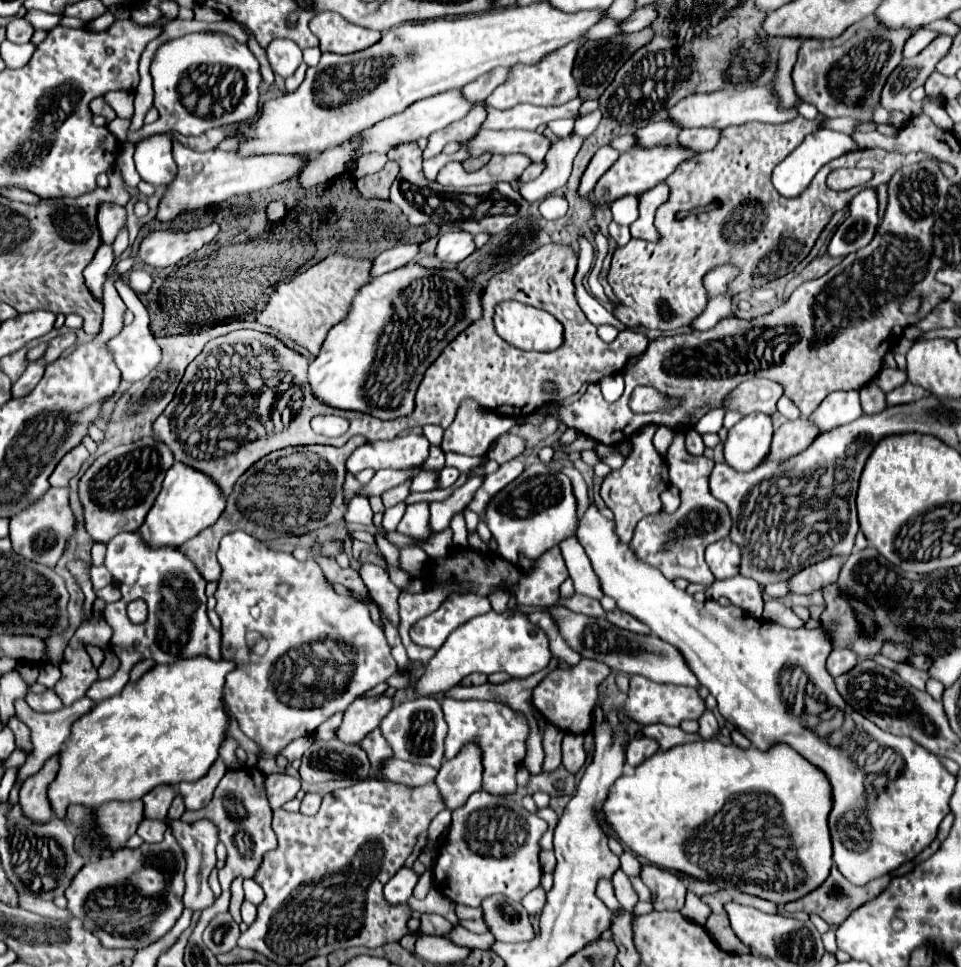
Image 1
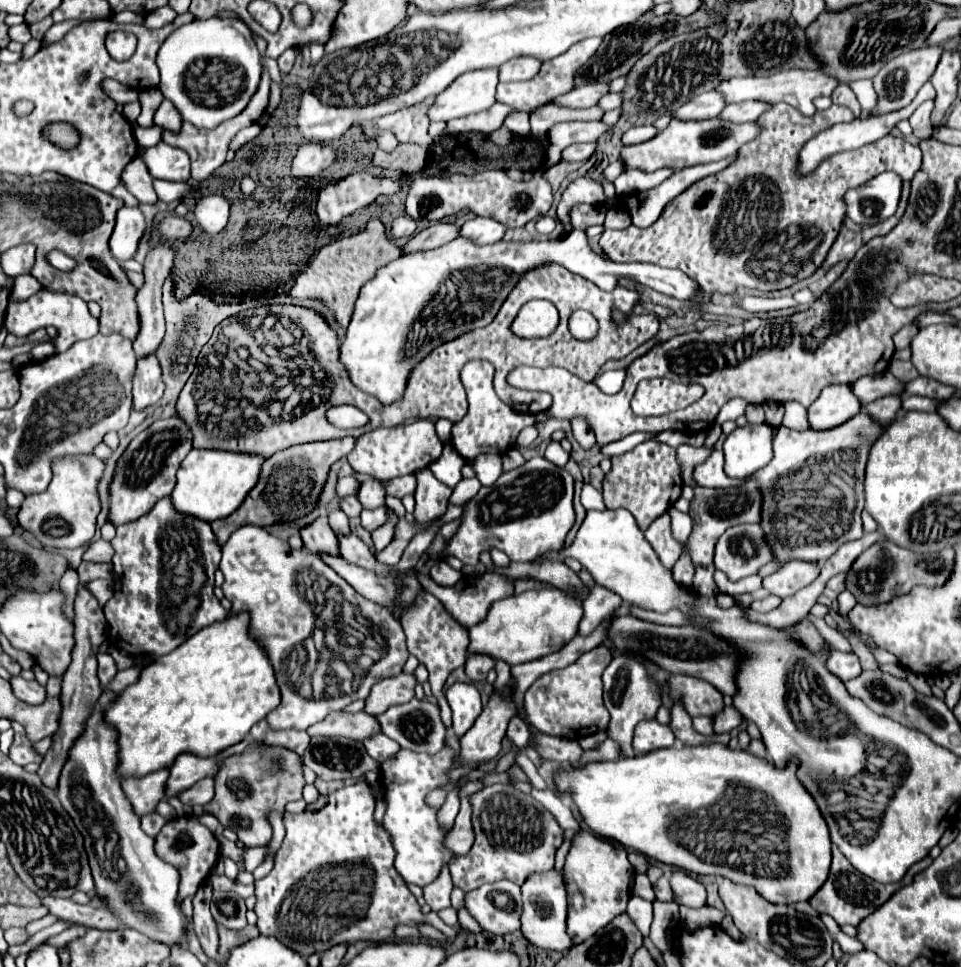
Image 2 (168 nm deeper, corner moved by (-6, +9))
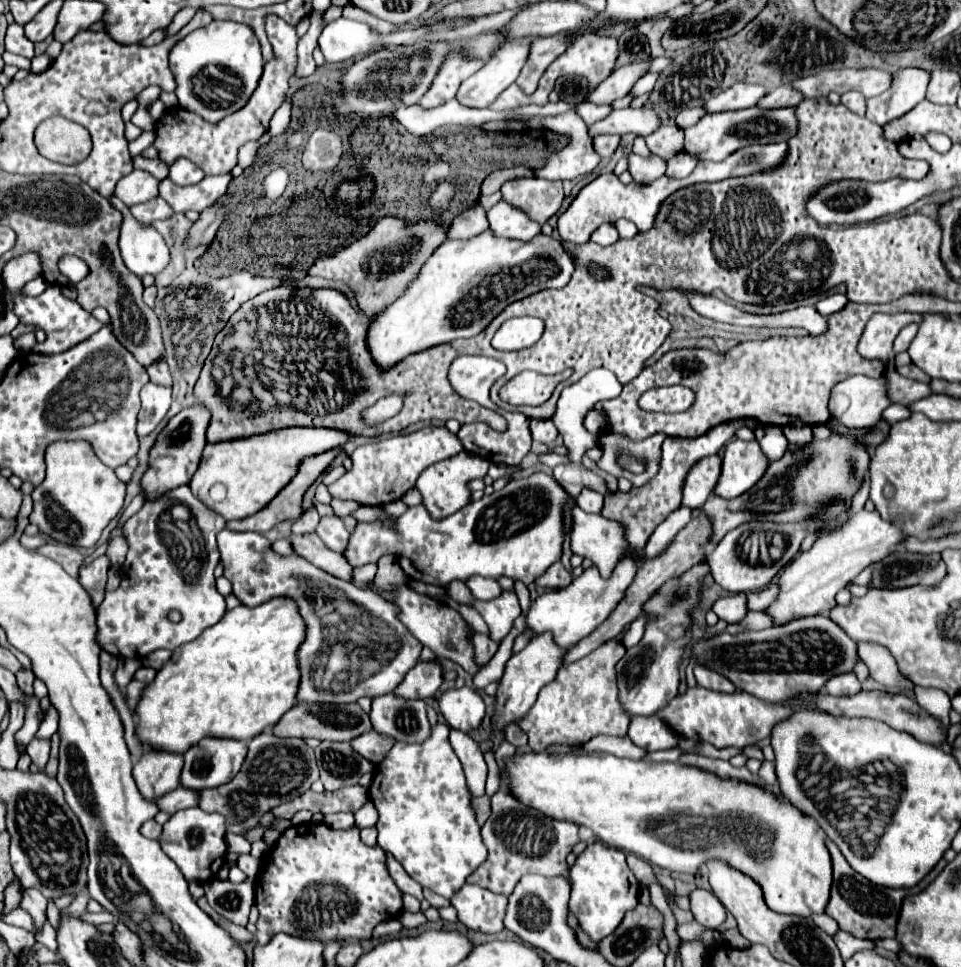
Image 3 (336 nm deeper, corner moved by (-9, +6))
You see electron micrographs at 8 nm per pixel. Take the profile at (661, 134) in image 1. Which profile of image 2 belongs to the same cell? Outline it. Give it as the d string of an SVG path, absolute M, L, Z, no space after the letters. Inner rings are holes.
M708 91L708 93L694 95L690 101L686 101L674 113L674 117L680 121L704 121L704 119L716 117L724 109L724 105L726 103L722 101L722 97L718 97L718 93Z

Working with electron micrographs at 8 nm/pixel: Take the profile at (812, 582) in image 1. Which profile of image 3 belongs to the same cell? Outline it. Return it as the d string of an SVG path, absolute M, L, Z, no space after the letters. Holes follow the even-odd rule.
M777 584L759 592L747 592L747 610L765 610L777 596Z

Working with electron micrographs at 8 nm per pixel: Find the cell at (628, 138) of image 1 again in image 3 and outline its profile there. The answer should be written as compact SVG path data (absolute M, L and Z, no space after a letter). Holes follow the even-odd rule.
M685 108L675 122L679 128L689 128L689 126L695 126L705 114L707 114L705 108Z

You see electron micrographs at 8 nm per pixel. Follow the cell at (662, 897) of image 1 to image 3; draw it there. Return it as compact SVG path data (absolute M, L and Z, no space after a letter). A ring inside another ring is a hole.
M695 890L691 892L691 912L695 920L707 928L719 930L719 926L725 922L725 908L723 904L707 890Z

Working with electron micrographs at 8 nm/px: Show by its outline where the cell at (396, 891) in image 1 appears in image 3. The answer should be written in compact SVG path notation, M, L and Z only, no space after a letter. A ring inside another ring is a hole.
M443 722L421 744L397 742L391 748L375 768L369 800L379 814L379 846L391 852L423 888L451 898L467 876L487 860L487 848L471 806L473 794L467 788L461 762L449 744L449 728Z

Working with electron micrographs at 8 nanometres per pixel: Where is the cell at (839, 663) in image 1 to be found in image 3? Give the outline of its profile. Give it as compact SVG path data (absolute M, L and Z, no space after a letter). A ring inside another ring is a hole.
M847 672L845 676L833 676L833 680L825 684L825 690L831 696L853 696L861 690L861 684L853 672Z

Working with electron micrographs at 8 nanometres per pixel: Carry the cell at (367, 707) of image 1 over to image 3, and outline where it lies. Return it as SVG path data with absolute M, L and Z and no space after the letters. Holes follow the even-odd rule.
M435 658L431 662L419 662L417 666L413 666L411 672L407 672L405 680L399 684L399 688L395 688L395 692L405 698L429 698L439 690L441 684L443 668Z

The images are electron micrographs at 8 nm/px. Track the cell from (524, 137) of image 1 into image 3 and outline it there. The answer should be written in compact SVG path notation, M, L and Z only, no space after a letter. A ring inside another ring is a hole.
M623 108L613 110L605 120L589 126L589 134L635 134L649 136L661 126L661 118L653 108Z

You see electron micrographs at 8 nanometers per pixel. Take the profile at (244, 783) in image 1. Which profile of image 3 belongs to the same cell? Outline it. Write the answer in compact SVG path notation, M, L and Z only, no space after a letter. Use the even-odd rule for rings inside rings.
M261 732L249 742L249 754L237 772L237 776L217 788L199 790L199 806L207 812L223 814L229 824L247 824L251 818L267 814L271 808L289 802L311 788L311 782L319 780L319 768L315 752L305 744L303 738L277 738Z

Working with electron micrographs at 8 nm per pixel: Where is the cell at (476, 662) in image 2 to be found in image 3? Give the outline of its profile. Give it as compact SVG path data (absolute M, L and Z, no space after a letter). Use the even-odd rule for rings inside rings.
M479 632L473 634L473 646L475 646L477 662L481 666L485 666L493 658L493 654L497 652L497 648L499 648L497 644L493 644L493 640L487 634L479 634Z

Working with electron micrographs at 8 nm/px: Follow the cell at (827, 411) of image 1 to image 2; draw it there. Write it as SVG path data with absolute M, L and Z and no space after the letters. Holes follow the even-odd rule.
M878 373L878 375L866 375L852 383L852 391L858 397L860 405L868 405L874 399L880 399L884 395L902 393L902 383L892 373Z

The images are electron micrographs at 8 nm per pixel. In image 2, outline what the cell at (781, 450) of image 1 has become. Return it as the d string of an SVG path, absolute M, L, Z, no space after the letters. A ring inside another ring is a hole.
M830 385L806 409L806 419L810 429L824 431L842 425L842 421L848 421L858 411L860 401L856 401L850 385Z

